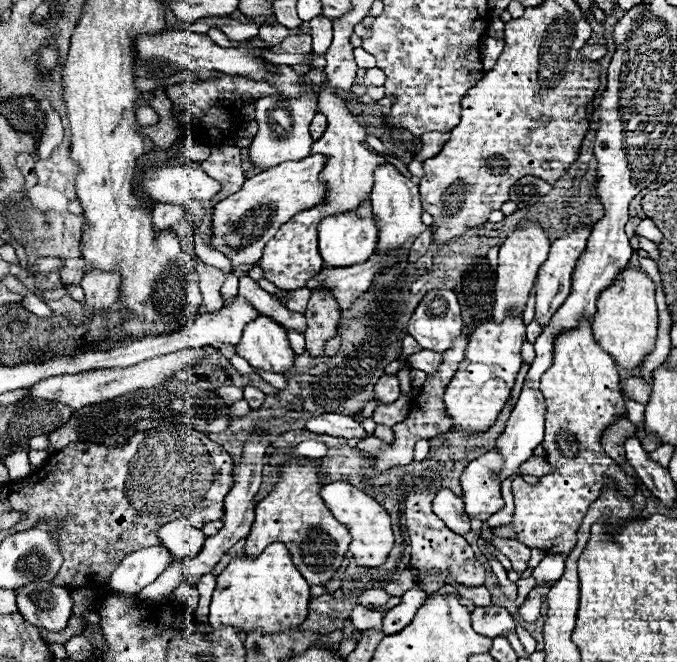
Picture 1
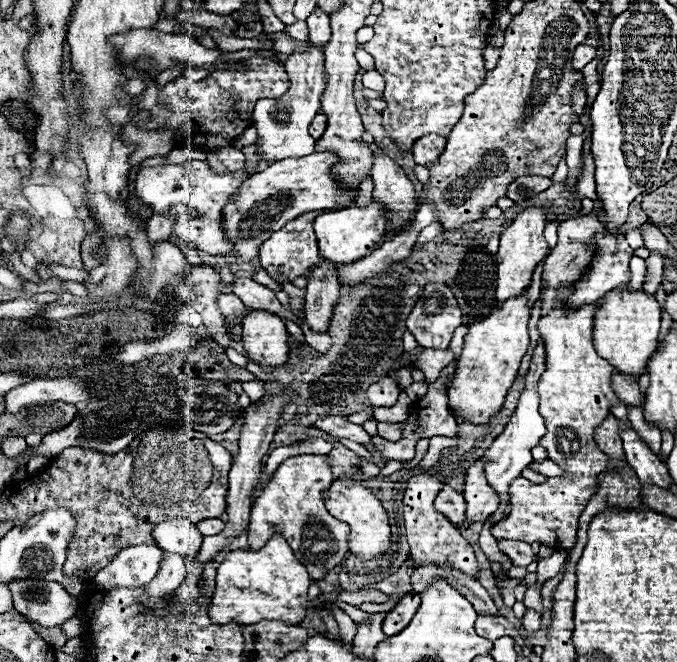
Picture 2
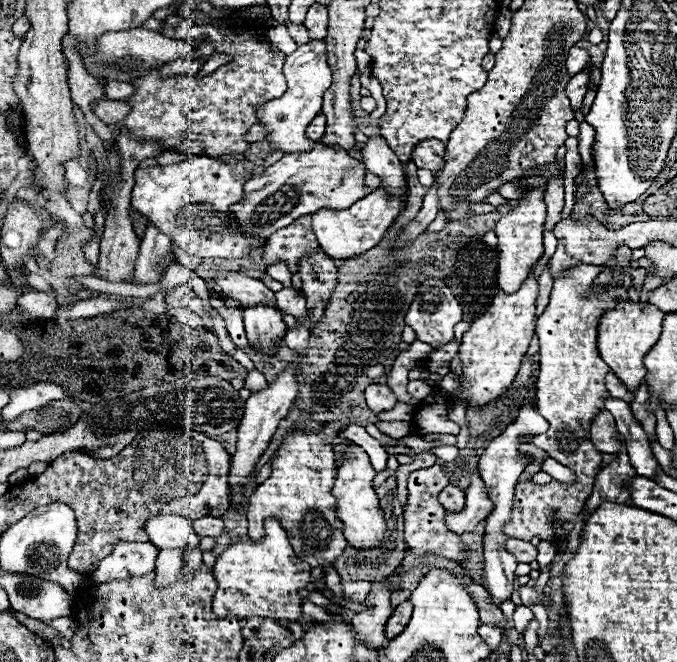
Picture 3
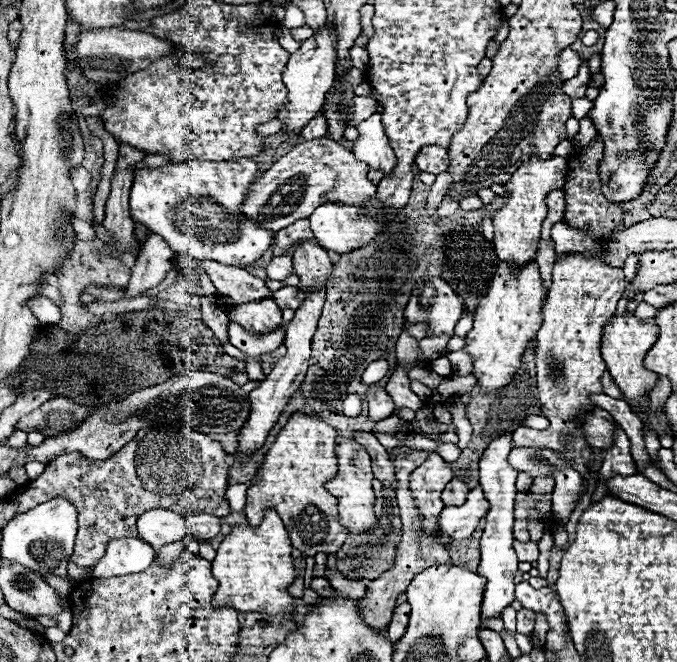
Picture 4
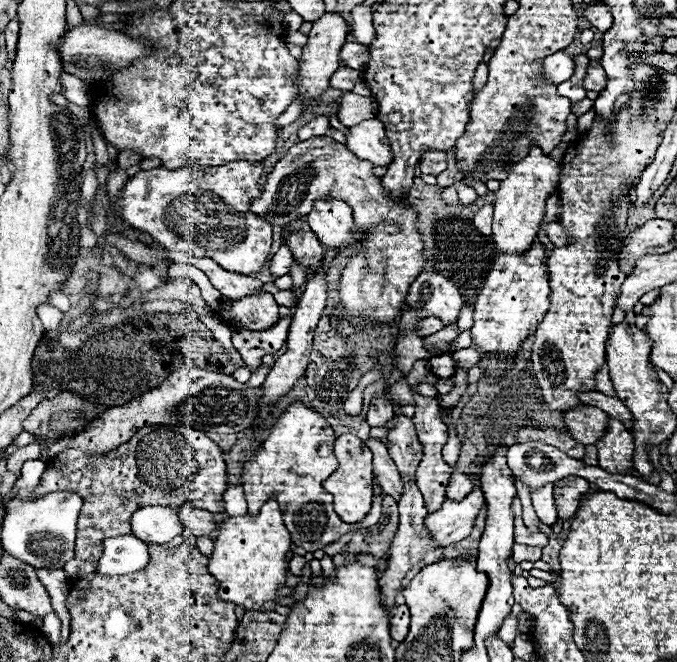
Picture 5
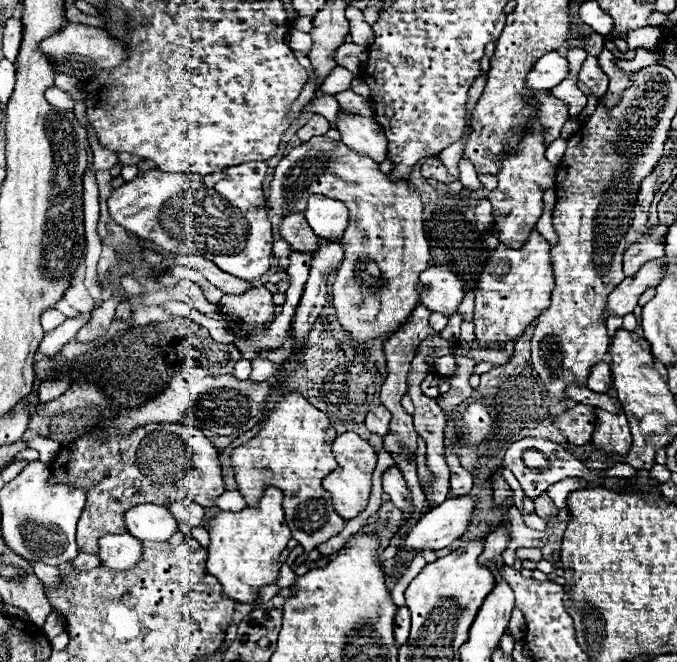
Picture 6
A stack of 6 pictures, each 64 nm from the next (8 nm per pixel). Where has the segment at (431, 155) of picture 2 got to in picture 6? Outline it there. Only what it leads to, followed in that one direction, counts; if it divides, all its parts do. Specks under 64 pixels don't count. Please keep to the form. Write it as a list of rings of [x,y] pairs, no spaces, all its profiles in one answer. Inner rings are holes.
[[[438,156],[426,158],[426,162],[422,164],[422,176],[424,176],[424,178],[436,178],[438,182],[444,182],[444,184],[450,184],[450,182],[456,180],[454,176],[448,174],[446,166],[442,164],[442,160],[440,160]]]

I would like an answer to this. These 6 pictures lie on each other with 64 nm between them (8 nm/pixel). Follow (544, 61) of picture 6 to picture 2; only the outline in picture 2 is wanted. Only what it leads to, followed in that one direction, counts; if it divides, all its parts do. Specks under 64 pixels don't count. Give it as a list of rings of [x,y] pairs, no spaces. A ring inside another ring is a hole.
[[[578,46],[576,52],[574,52],[574,68],[576,70],[582,70],[588,62],[596,60],[598,58],[598,50],[594,46]]]

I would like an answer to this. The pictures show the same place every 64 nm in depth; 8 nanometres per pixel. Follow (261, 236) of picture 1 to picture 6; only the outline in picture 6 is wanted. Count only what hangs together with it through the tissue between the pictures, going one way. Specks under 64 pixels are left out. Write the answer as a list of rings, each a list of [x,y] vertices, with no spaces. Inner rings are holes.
[[[328,136],[310,138],[308,142],[292,148],[274,168],[270,182],[270,192],[266,198],[266,210],[280,214],[282,218],[292,212],[306,212],[308,194],[322,194],[334,200],[342,200],[352,218],[352,238],[344,238],[344,260],[340,264],[336,282],[332,286],[332,300],[336,306],[338,320],[342,328],[350,330],[356,340],[378,338],[388,332],[396,332],[400,324],[406,322],[410,312],[418,304],[416,282],[420,272],[430,266],[428,240],[422,230],[422,202],[420,194],[410,186],[410,182],[392,182],[386,174],[378,170],[378,164],[366,156],[358,156],[354,150],[346,148]]]

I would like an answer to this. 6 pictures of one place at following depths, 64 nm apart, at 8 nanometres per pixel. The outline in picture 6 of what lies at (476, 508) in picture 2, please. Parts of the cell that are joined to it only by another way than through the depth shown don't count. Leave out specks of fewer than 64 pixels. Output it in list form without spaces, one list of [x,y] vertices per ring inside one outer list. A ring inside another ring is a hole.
[[[474,496],[448,498],[440,506],[432,508],[408,534],[408,548],[434,548],[442,550],[454,540],[460,540],[470,526],[470,516],[474,512]]]

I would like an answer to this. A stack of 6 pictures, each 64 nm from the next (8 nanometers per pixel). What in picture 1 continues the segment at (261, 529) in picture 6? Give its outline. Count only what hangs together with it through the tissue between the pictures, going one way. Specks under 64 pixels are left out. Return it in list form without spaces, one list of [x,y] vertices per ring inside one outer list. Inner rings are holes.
[[[270,544],[256,560],[244,556],[232,560],[216,578],[216,590],[210,604],[210,626],[220,630],[232,626],[238,632],[262,630],[278,634],[300,626],[306,620],[310,602],[310,586],[294,568],[284,544]]]

